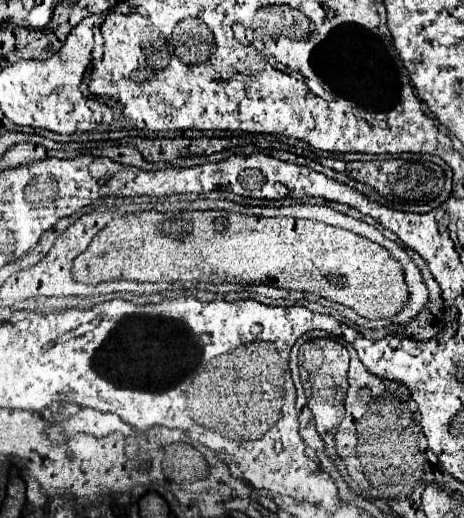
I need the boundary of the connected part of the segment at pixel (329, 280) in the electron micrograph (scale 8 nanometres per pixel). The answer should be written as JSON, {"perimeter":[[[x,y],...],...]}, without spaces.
{"perimeter":[[[194,210],[194,212],[136,212],[136,214],[122,214],[116,216],[102,232],[94,236],[90,246],[76,256],[72,264],[72,278],[80,284],[98,284],[98,282],[112,282],[112,280],[136,280],[136,282],[212,282],[212,278],[232,284],[270,284],[274,288],[284,290],[300,290],[310,292],[316,296],[322,296],[326,300],[332,300],[336,304],[342,304],[346,308],[352,308],[356,314],[364,316],[366,320],[380,320],[380,318],[394,318],[408,300],[408,284],[404,282],[404,270],[400,262],[396,262],[386,248],[380,244],[370,242],[368,238],[362,238],[350,230],[334,228],[322,222],[314,220],[296,220],[296,218],[256,218],[246,214],[232,214],[226,210]]]}

